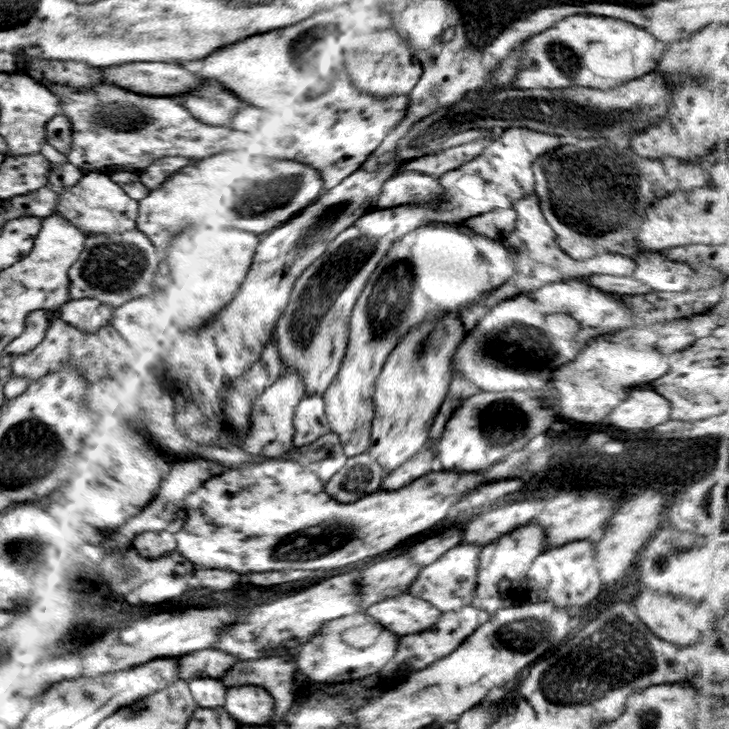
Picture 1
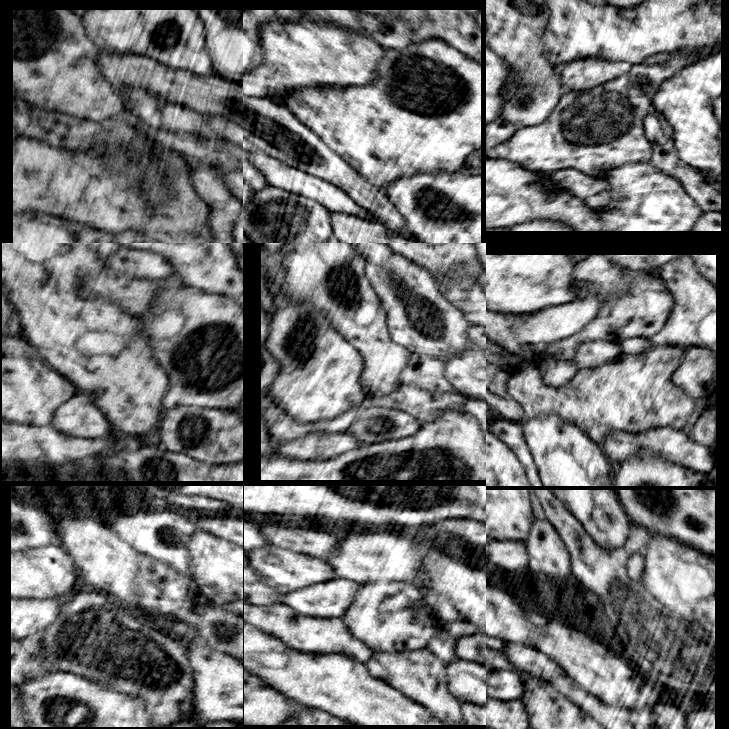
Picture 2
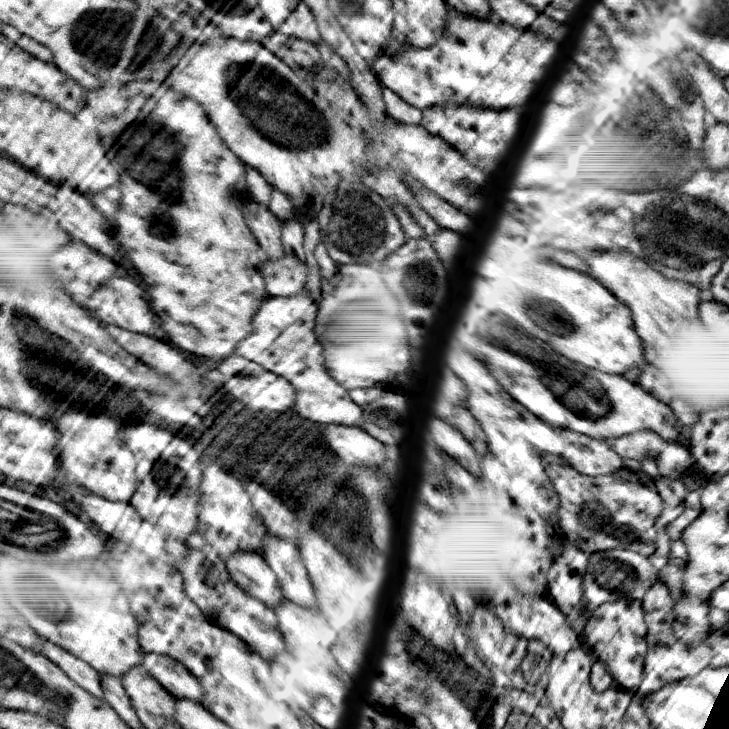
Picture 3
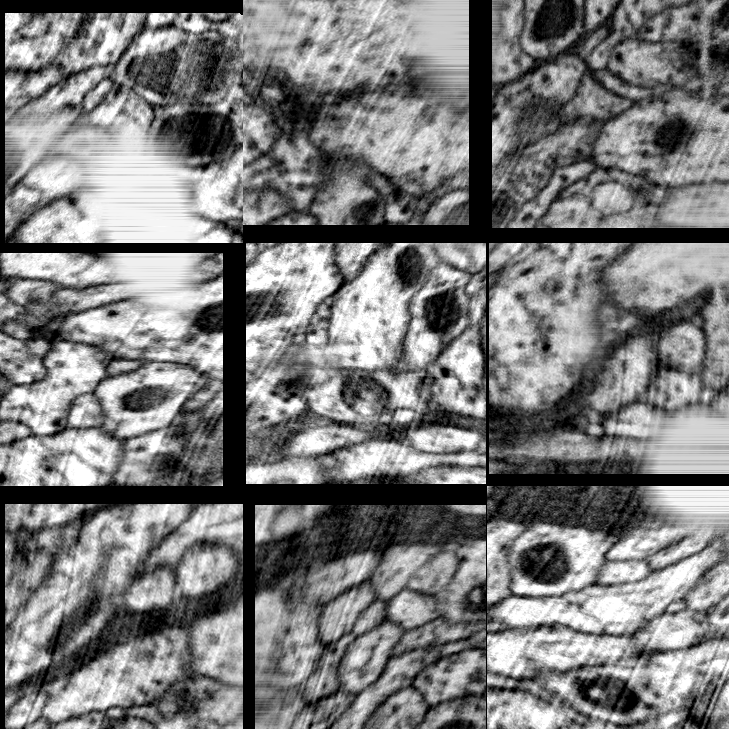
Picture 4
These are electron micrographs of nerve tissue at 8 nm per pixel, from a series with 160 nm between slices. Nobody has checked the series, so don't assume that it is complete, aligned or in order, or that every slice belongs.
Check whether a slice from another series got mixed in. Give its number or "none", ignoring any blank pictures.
none

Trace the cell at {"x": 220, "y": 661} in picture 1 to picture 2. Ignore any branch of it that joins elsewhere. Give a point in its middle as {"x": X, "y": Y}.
{"x": 534, "y": 662}

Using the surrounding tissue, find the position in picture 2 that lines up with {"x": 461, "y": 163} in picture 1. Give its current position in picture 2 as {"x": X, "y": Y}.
{"x": 254, "y": 174}

